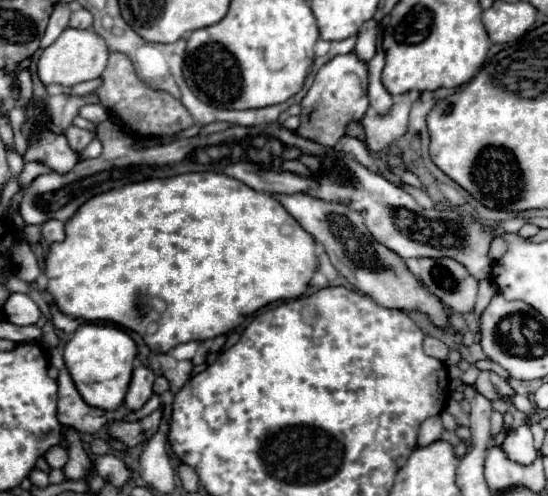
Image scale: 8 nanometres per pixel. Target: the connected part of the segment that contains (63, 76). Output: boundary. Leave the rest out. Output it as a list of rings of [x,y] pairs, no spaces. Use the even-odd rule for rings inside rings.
[[[68,27],[50,47],[46,47],[38,59],[38,79],[42,85],[62,85],[74,87],[82,81],[98,79],[106,69],[108,47],[100,35],[90,29],[72,29]]]

